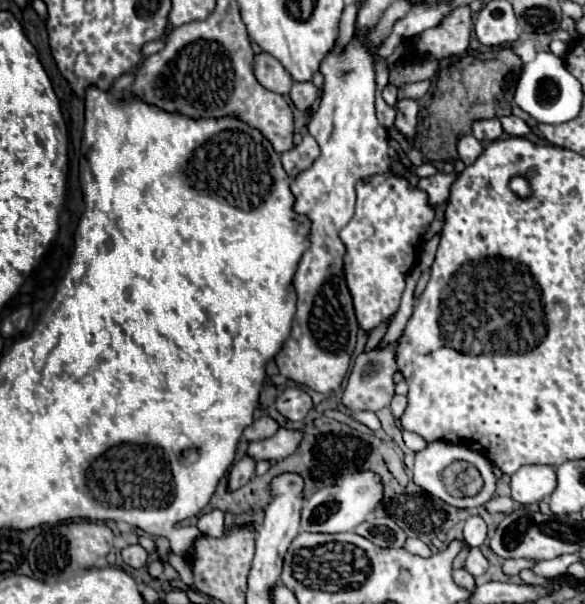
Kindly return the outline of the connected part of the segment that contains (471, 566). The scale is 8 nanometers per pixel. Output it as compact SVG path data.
M471 549L469 555L467 555L467 559L465 559L465 563L463 563L463 569L465 569L467 573L471 573L473 577L483 575L483 573L487 571L487 567L489 567L489 563L487 563L487 559L481 555L479 549Z

